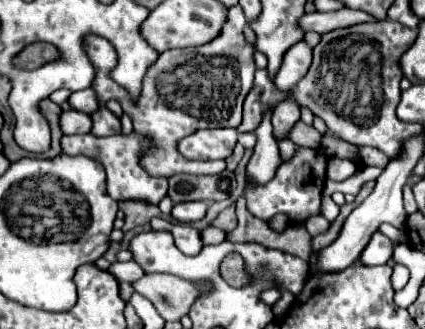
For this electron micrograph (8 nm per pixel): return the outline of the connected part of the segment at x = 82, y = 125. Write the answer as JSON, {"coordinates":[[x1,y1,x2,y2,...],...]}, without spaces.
{"coordinates":[[75,110,61,114,63,134,87,134,87,132,91,132,91,126,93,126,91,114,75,112]]}

